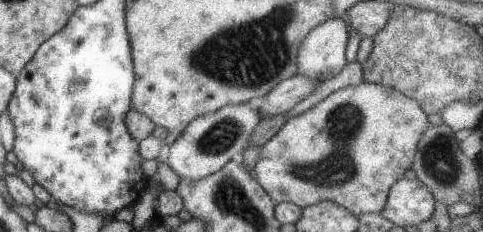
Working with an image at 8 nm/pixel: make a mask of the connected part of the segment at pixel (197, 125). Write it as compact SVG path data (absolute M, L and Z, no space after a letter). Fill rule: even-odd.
M252 102L227 104L216 112L194 117L177 136L177 139L166 147L162 159L179 178L198 180L215 173L231 160L235 153L245 149L253 128L262 118L258 115L258 109L250 106L251 104Z

